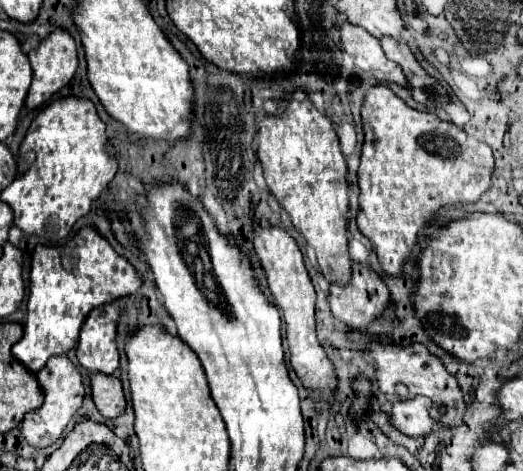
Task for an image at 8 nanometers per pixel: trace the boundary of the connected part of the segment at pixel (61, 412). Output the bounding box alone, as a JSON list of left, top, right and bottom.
[20,355,86,447]

